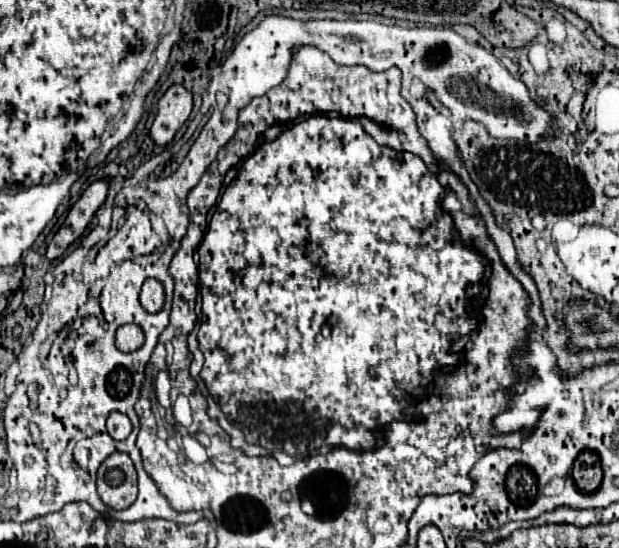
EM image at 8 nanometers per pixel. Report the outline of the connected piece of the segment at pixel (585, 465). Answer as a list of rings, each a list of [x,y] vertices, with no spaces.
[[[582,451],[574,461],[574,481],[580,491],[592,493],[602,483],[602,467],[600,457],[594,451]]]

